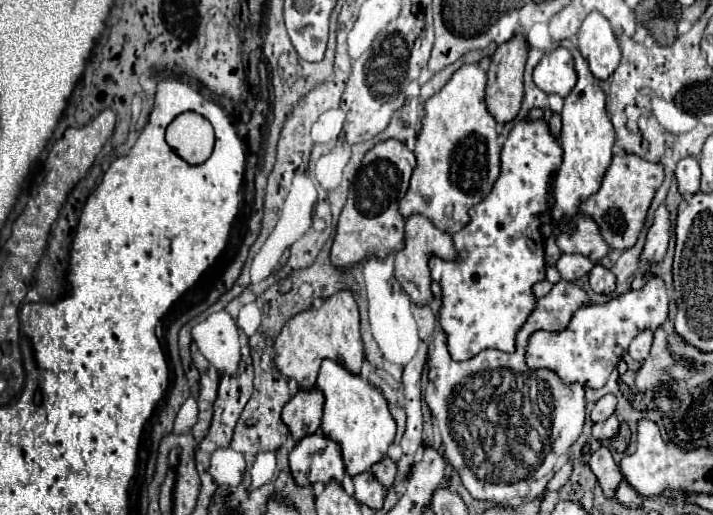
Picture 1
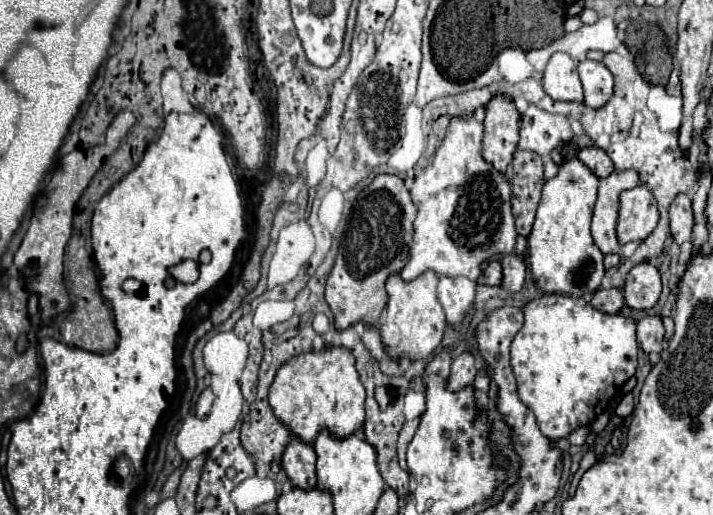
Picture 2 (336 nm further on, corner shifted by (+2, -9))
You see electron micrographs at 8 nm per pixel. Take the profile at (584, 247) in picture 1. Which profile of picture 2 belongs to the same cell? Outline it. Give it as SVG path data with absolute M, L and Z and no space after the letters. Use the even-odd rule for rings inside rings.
M635 170L613 172L599 180L599 198L595 202L591 234L597 248L603 254L617 254L619 242L615 236L615 222L619 210L619 194L623 190L635 188L639 184L639 174Z

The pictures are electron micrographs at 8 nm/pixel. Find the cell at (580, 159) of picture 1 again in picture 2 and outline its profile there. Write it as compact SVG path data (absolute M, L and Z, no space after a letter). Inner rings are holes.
M563 144L563 162L553 180L545 182L543 196L537 208L535 224L529 234L529 270L543 292L563 292L575 298L585 298L597 292L605 274L603 254L597 250L589 224L593 204L597 200L599 178L577 158L579 146Z

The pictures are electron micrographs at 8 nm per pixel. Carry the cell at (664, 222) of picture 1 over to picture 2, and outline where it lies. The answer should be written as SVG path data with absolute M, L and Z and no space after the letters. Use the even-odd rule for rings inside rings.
M645 260L631 268L625 280L625 304L635 310L651 308L661 294L661 276L651 260Z

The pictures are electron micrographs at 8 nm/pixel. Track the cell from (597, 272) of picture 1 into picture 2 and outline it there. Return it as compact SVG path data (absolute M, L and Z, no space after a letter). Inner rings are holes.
M601 288L595 292L591 304L597 306L597 310L601 310L601 312L617 314L623 308L625 298L623 298L623 292L619 288L607 288L607 290Z

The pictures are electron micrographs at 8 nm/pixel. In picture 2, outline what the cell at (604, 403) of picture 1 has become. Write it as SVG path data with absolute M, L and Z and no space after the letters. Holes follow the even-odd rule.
M628 393L623 397L623 400L619 402L619 406L617 406L615 414L617 414L617 416L621 416L621 418L627 418L629 414L632 414L633 408L634 408L634 398L633 396L631 396L631 393Z

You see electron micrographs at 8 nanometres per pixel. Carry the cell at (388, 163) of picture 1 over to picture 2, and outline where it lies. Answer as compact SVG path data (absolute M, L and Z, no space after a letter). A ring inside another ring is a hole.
M379 174L359 192L325 290L327 304L335 314L335 326L339 330L361 320L369 326L377 324L387 304L385 280L389 274L401 272L409 258L415 214L417 208L399 176Z

